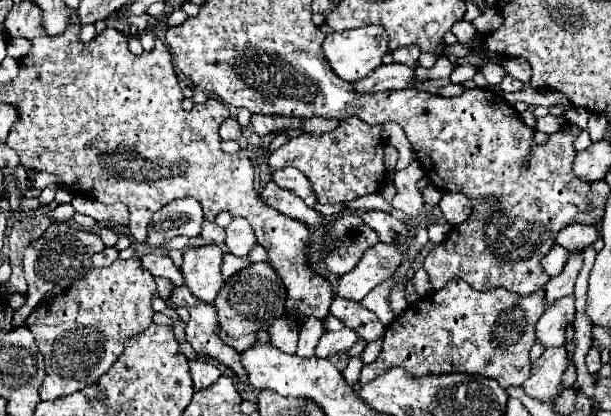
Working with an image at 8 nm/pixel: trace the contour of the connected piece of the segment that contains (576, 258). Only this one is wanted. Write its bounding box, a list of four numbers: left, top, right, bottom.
[545,254,583,310]

